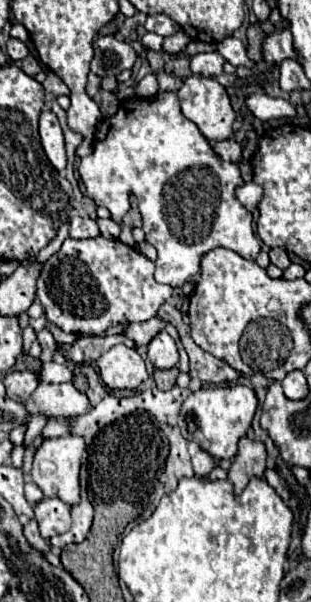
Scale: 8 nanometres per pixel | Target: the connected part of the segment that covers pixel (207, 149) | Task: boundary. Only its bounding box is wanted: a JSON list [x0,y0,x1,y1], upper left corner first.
[78,92,260,288]

